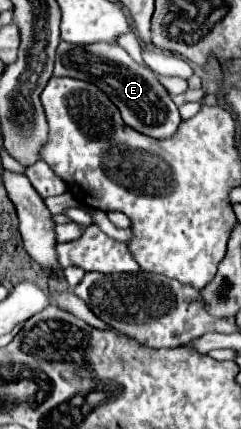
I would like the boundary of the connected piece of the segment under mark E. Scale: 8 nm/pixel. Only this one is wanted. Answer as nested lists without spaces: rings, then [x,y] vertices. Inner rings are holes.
[[[61,41],[57,49],[57,61],[55,61],[55,77],[75,77],[89,83],[95,83],[99,89],[107,93],[107,97],[119,107],[123,121],[153,139],[167,139],[173,135],[181,123],[177,105],[183,105],[187,101],[199,101],[205,93],[201,89],[187,89],[181,95],[175,95],[173,101],[165,87],[157,81],[157,77],[143,65],[135,63],[125,49],[119,45],[109,43],[93,43],[93,45],[71,45]]]

